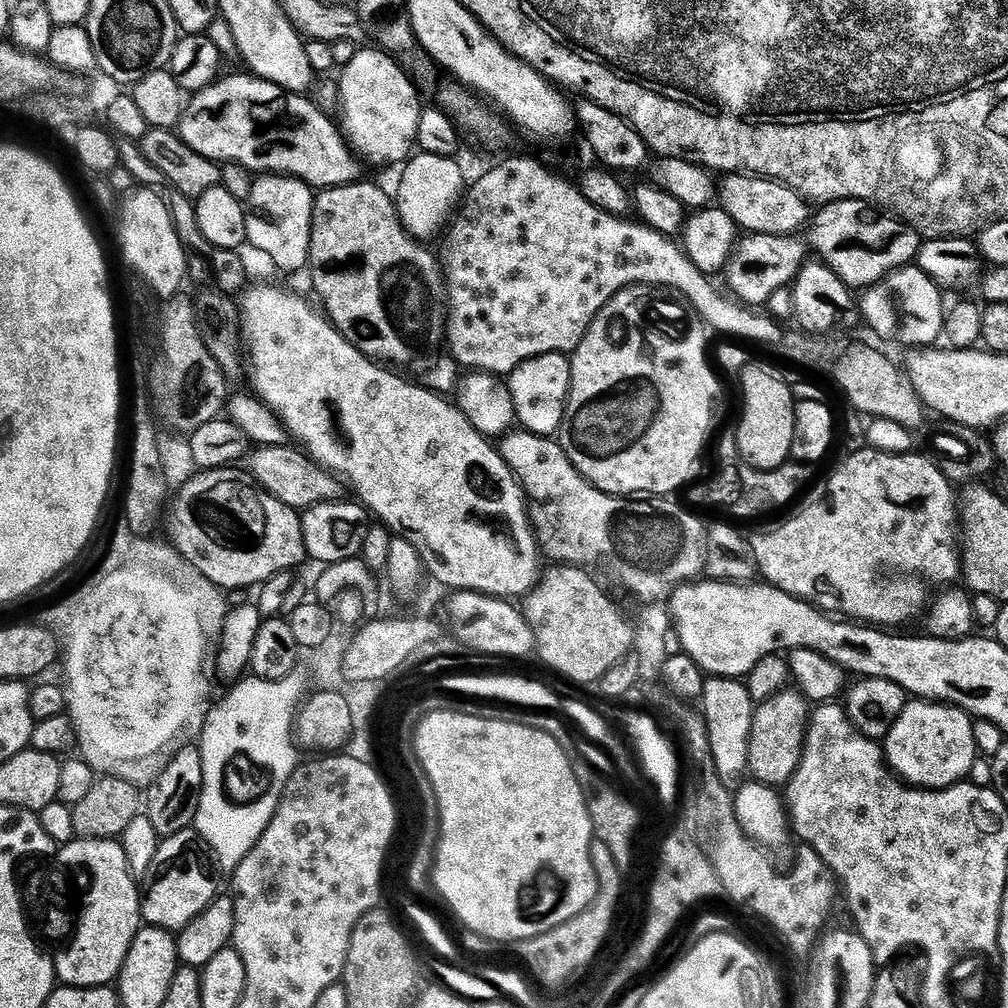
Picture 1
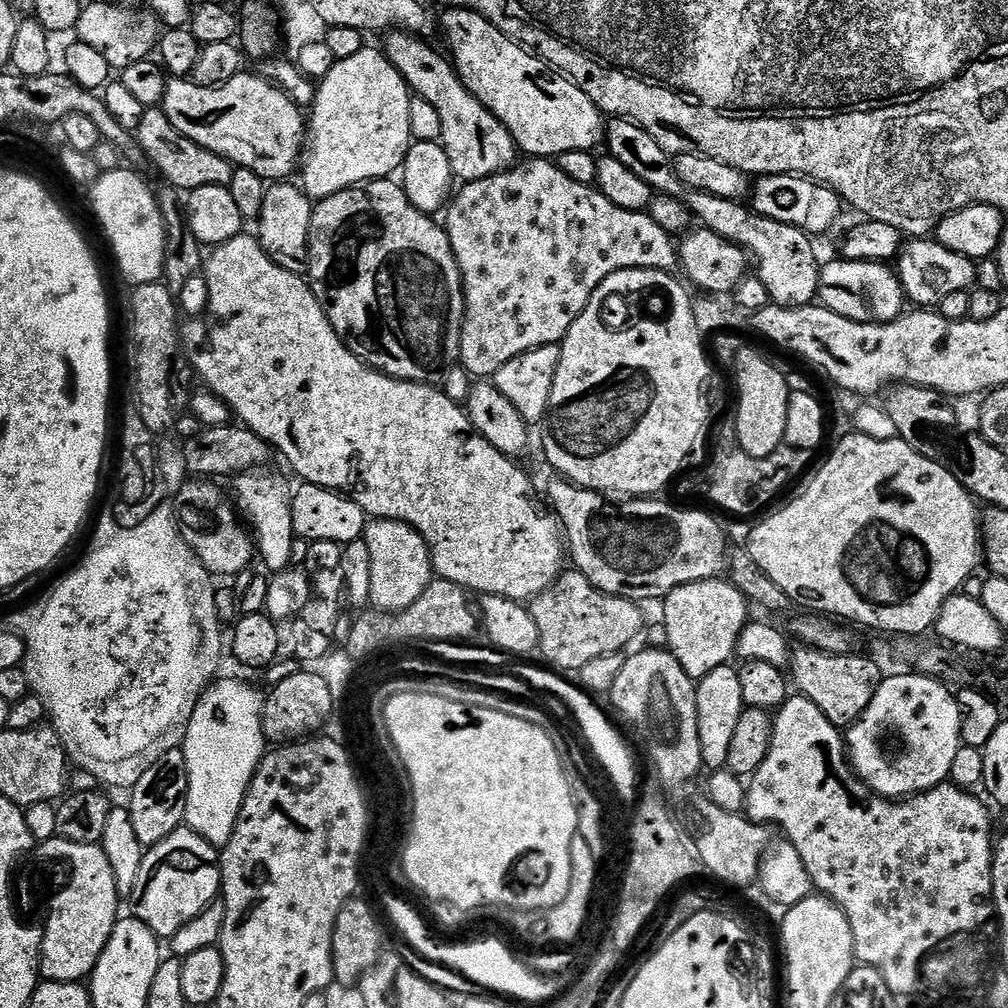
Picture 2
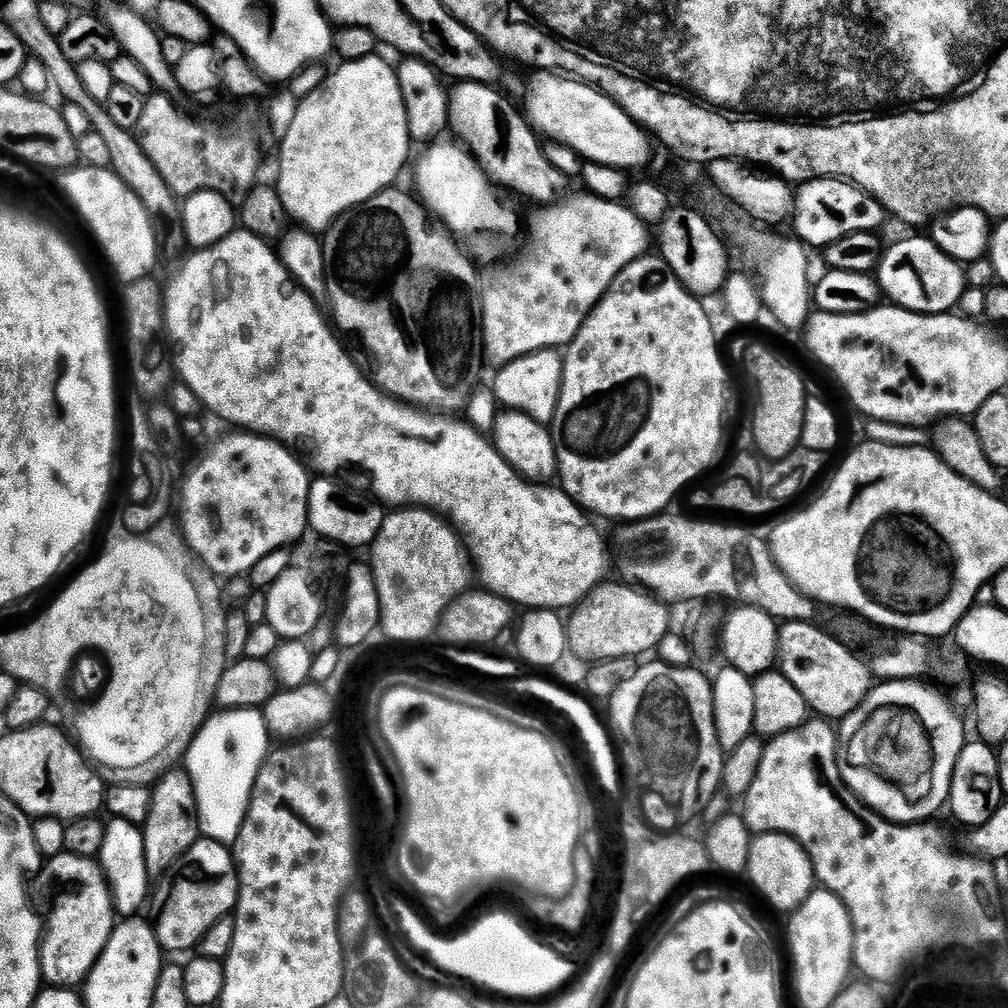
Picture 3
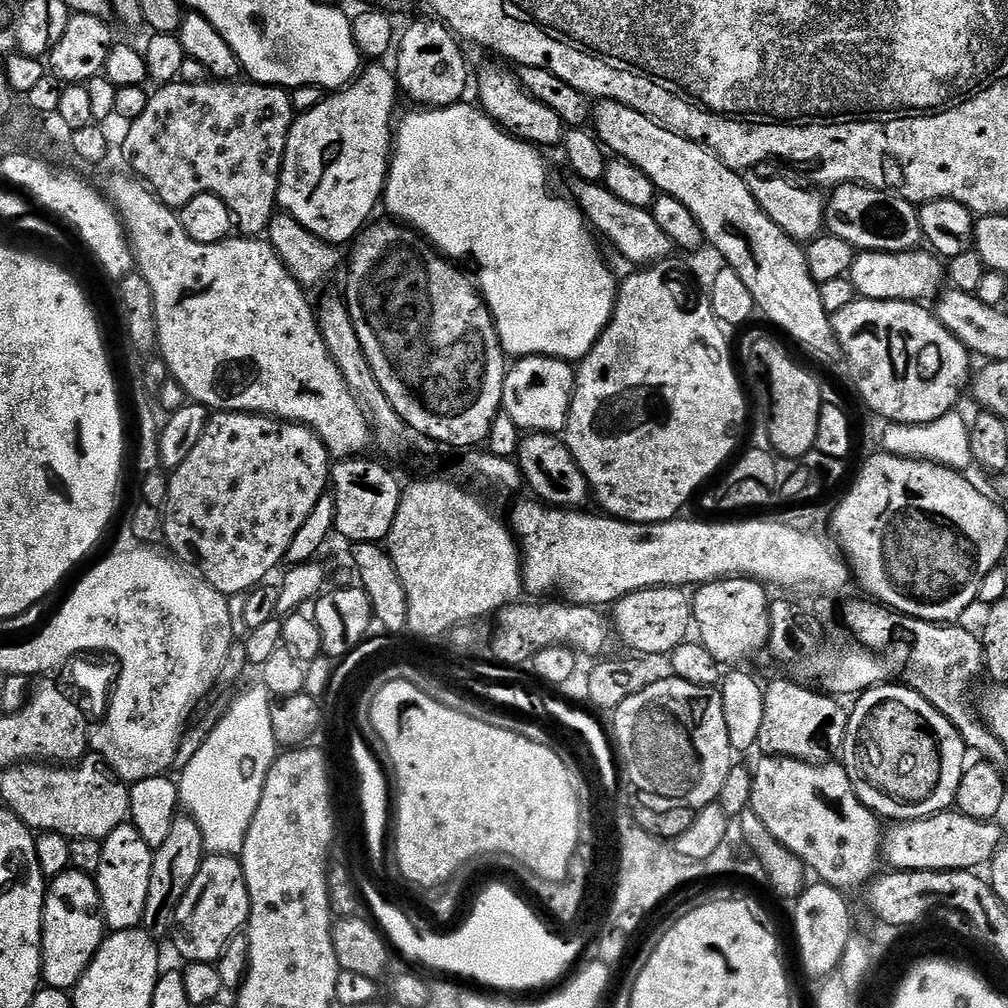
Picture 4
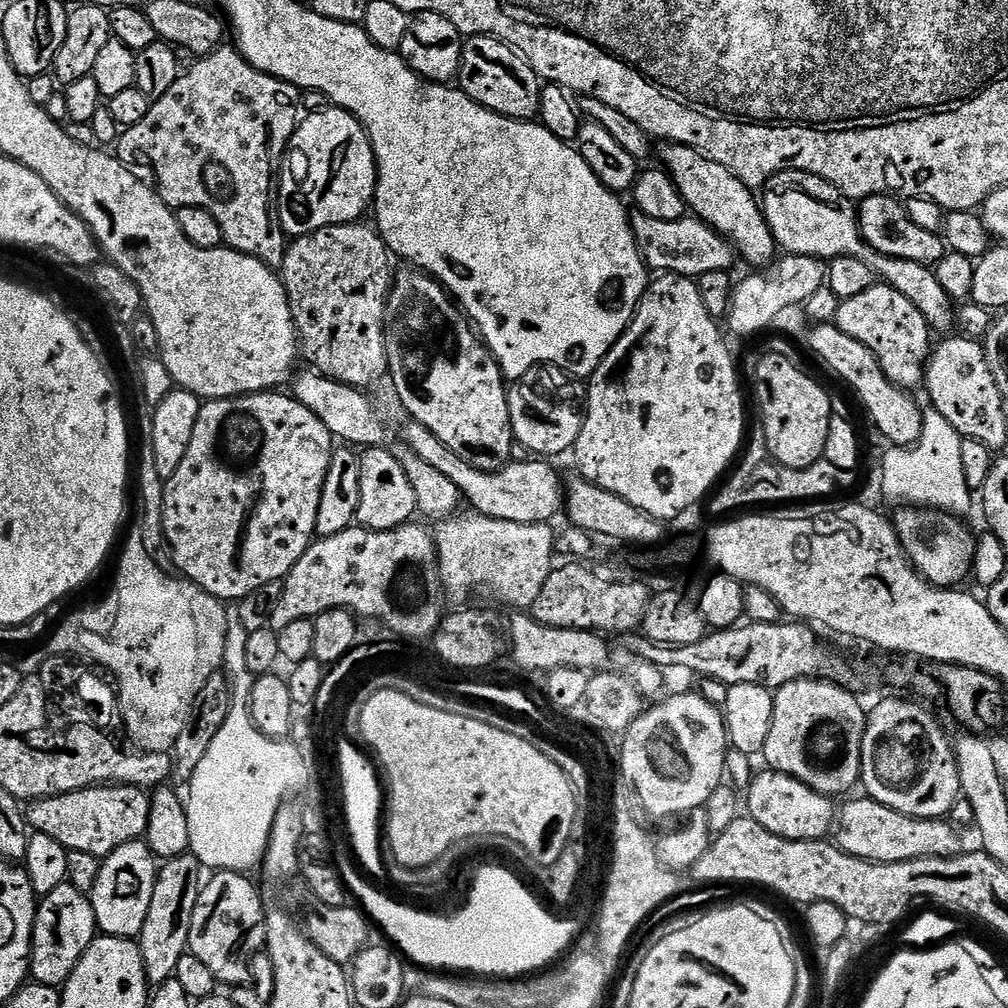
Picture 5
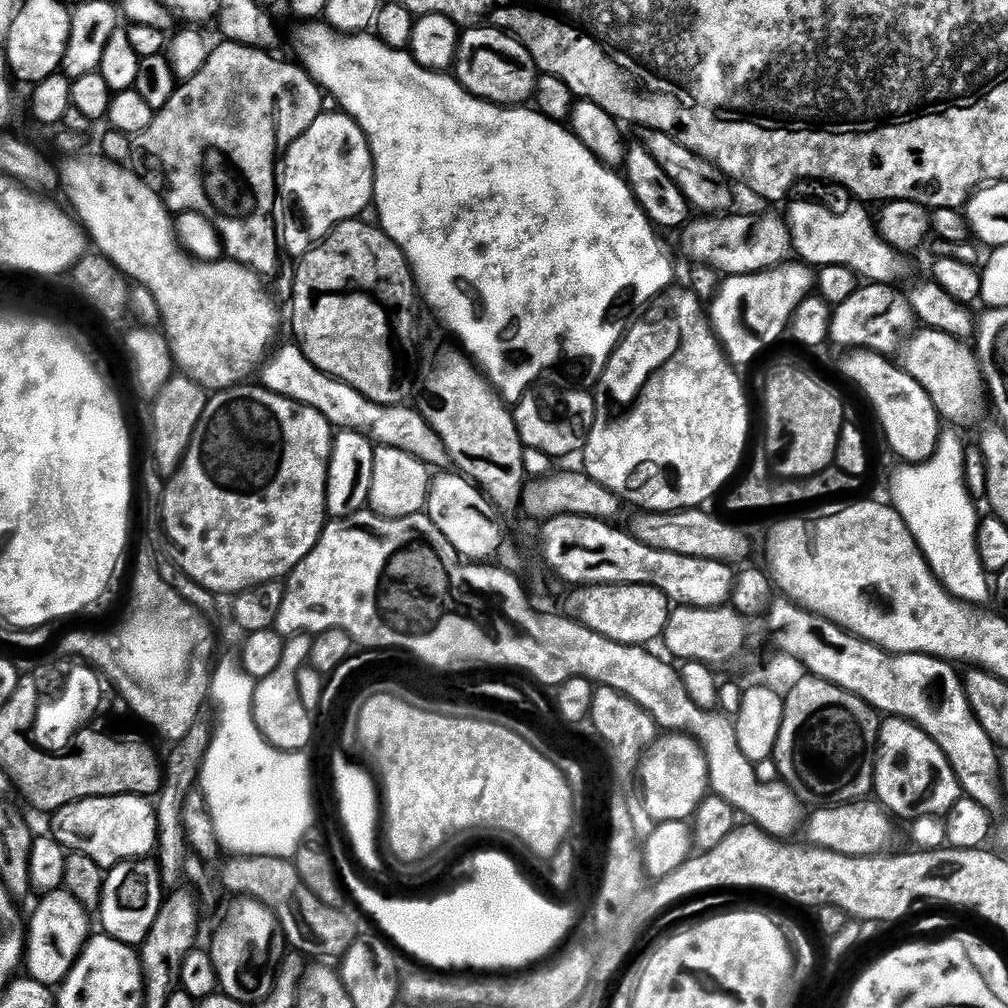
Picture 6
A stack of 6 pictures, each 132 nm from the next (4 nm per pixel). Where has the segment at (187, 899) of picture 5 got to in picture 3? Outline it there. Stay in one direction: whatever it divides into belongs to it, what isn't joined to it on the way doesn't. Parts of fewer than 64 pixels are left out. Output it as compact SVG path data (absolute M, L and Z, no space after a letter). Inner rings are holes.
M178 769L167 771L162 776L164 778L162 780L160 778L155 783L157 786L156 788L154 786L151 791L149 812L142 825L147 872L154 880L169 867L170 870L176 863L179 863L181 857L201 835L193 782L185 769Z

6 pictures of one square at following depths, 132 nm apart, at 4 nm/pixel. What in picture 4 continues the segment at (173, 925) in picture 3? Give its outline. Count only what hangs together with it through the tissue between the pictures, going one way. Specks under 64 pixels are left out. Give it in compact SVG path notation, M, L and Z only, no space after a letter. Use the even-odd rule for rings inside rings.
M205 855L204 861L189 888L182 895L176 906L174 927L170 933L170 940L176 943L176 952L188 964L215 965L216 959L222 954L230 942L230 938L241 935L245 931L250 914L250 894L246 890L246 878L235 856Z

